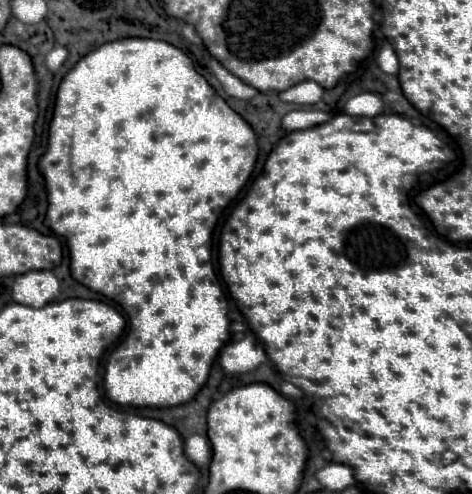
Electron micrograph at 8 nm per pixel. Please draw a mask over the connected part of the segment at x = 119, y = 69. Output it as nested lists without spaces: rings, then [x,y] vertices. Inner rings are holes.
[[[125,38],[125,40],[107,42],[97,50],[85,54],[59,84],[53,120],[49,124],[49,148],[39,160],[39,170],[45,180],[47,202],[49,202],[45,214],[45,226],[67,242],[71,256],[69,262],[71,276],[89,290],[105,294],[117,304],[123,304],[121,308],[127,314],[127,332],[119,340],[115,350],[111,350],[105,366],[105,378],[103,378],[105,394],[111,402],[121,406],[139,406],[139,408],[179,406],[189,402],[207,380],[211,364],[215,362],[221,346],[229,340],[227,298],[223,286],[215,276],[211,264],[211,252],[209,252],[211,232],[219,212],[237,196],[237,192],[249,180],[255,160],[257,160],[257,138],[251,126],[247,126],[247,122],[235,110],[231,110],[221,96],[217,96],[217,92],[209,86],[209,82],[195,72],[193,62],[185,52],[163,40]]]

